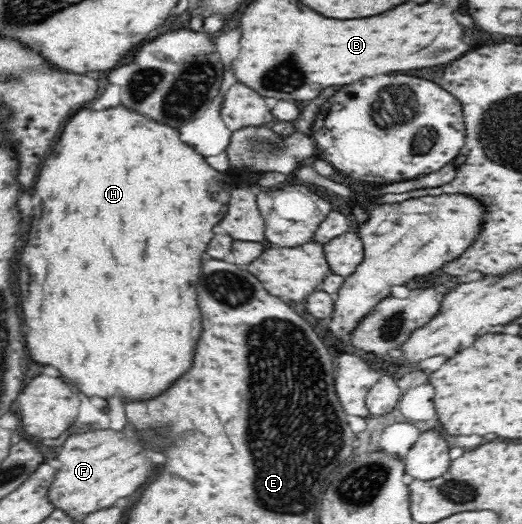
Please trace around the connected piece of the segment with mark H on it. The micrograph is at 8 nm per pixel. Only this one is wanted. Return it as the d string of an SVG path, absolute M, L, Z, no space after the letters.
M84 107L78 111L70 123L66 123L54 151L48 155L42 171L38 175L38 183L34 185L32 203L34 203L34 221L28 233L28 243L20 255L20 305L24 313L24 321L30 327L26 335L26 347L34 361L40 365L54 365L60 369L62 377L76 379L82 387L80 393L92 397L120 397L124 403L130 399L150 399L170 387L182 373L186 373L192 365L194 357L194 341L198 341L202 331L202 317L196 303L196 281L200 277L202 253L212 242L215 234L212 228L219 225L228 211L231 198L231 187L225 183L223 173L204 163L204 156L194 151L180 141L178 129L170 125L156 123L146 119L144 115L136 115L136 111L120 107L110 107L102 113L94 113L92 109Z

